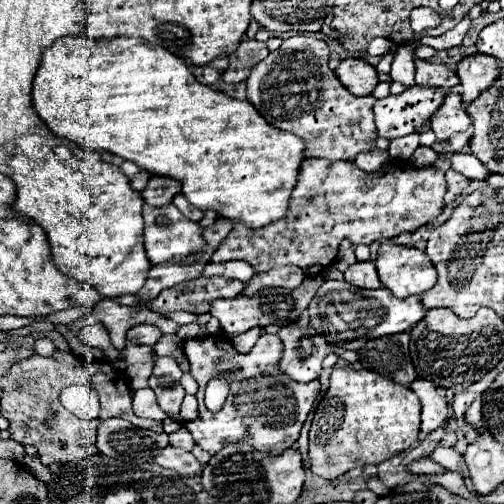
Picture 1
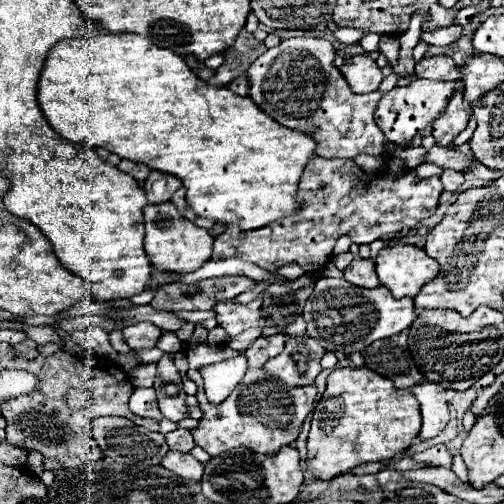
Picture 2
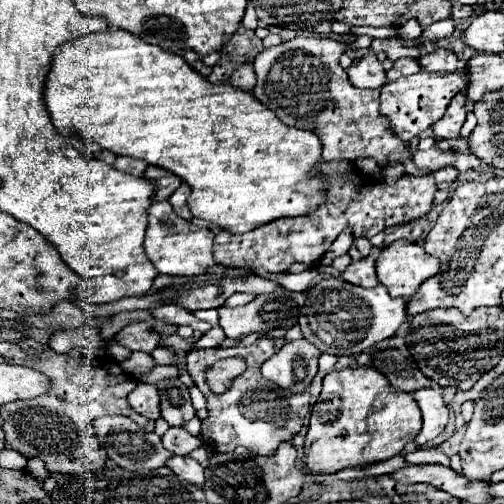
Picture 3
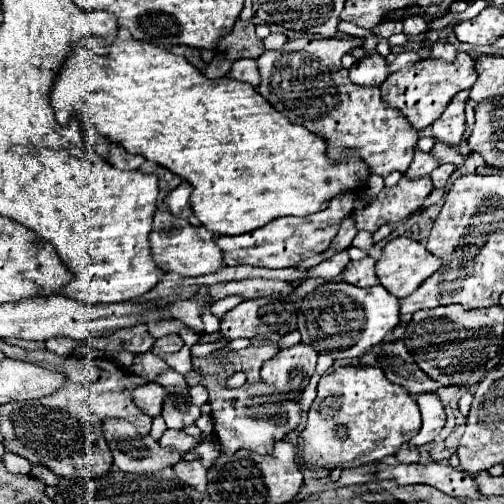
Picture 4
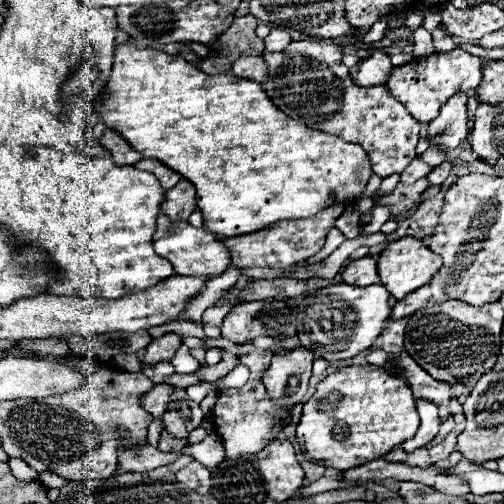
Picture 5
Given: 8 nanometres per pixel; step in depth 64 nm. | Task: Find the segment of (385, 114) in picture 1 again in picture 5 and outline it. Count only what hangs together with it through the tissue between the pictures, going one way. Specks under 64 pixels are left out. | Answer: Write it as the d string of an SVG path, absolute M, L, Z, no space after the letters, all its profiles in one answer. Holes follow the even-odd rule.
M454 48L444 54L434 52L430 56L414 58L408 64L396 66L386 86L392 92L392 96L396 96L418 122L430 122L438 116L440 106L446 104L446 100L452 94L474 90L480 84L480 80L482 80L482 60L478 56L464 52L462 48Z

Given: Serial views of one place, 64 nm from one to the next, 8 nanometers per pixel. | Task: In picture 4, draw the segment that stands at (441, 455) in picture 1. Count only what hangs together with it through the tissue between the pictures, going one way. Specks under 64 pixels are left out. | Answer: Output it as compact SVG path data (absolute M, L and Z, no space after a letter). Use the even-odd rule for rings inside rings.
M402 446L394 456L386 458L388 464L396 464L396 462L418 462L418 450L408 450L406 446Z

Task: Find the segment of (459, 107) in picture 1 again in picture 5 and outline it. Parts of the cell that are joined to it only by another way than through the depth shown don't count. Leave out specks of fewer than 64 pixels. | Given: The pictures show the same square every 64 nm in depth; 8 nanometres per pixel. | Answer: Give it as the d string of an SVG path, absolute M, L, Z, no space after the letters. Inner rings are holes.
M454 94L442 108L438 118L428 124L428 142L442 150L454 150L468 140L468 94Z

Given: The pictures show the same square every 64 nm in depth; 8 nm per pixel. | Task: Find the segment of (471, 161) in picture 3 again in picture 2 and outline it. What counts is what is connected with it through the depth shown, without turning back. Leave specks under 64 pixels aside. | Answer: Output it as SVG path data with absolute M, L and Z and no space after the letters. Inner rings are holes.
M476 160L467 170L463 171L464 174L468 172L473 173L473 175L485 181L492 181L494 178L502 176L502 172L498 172L498 170L490 170L490 168L487 168Z

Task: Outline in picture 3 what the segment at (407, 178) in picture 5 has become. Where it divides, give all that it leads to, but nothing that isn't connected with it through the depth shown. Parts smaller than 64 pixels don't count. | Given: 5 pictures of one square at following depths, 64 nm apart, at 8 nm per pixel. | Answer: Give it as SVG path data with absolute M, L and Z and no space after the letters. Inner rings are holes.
M432 146L430 150L416 150L414 152L414 164L418 168L428 168L430 172L440 170L444 166L452 164L452 154L450 152L442 152L438 146Z

